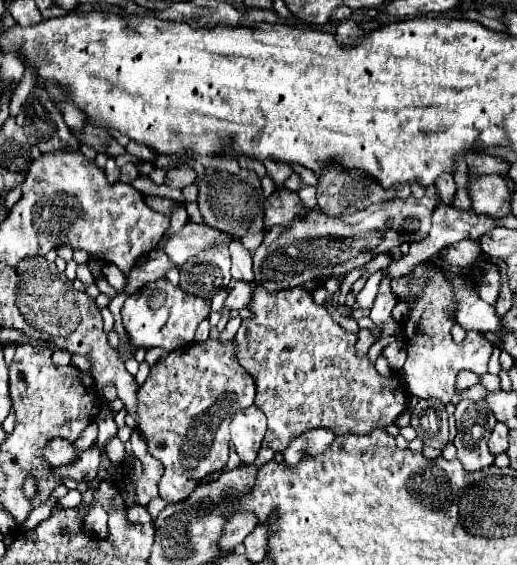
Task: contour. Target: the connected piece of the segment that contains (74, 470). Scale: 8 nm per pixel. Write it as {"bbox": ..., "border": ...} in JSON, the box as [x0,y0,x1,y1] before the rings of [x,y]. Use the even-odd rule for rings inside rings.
{"bbox":[53,443,99,481],"border":[[[93,443],[77,461],[75,465],[61,465],[53,470],[53,473],[62,477],[71,477],[75,481],[81,479],[95,479],[99,469],[99,447]]]}

